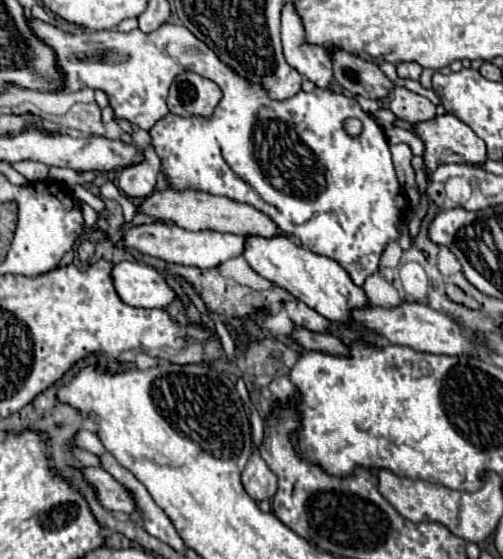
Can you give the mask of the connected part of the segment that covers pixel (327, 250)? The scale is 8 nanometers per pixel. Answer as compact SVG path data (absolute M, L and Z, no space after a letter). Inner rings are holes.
M40 19L30 21L30 25L34 33L56 51L58 65L66 75L64 93L84 89L84 85L90 89L102 89L108 93L116 117L128 119L140 129L150 131L154 149L158 157L162 157L162 167L172 187L190 187L212 195L226 195L234 201L256 207L258 211L272 217L286 235L298 237L306 249L338 261L356 285L362 285L368 275L376 273L378 259L386 243L400 237L396 223L406 207L406 197L400 195L400 185L382 129L376 125L372 115L360 109L354 99L332 93L330 89L316 87L312 93L300 91L286 101L270 101L262 87L238 77L214 55L212 49L208 49L200 39L196 39L186 27L180 25L164 23L160 29L148 35L140 29L130 33L96 31L92 35L78 35L56 29ZM186 71L194 71L214 81L222 89L224 97L210 119L184 119L178 115L168 115L168 89L174 77ZM348 117L358 117L364 125L364 131L358 139L348 137L342 127L344 119Z

